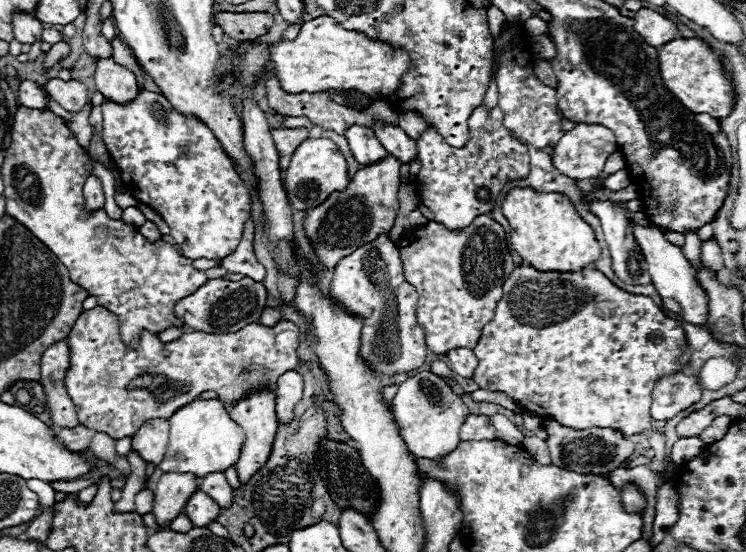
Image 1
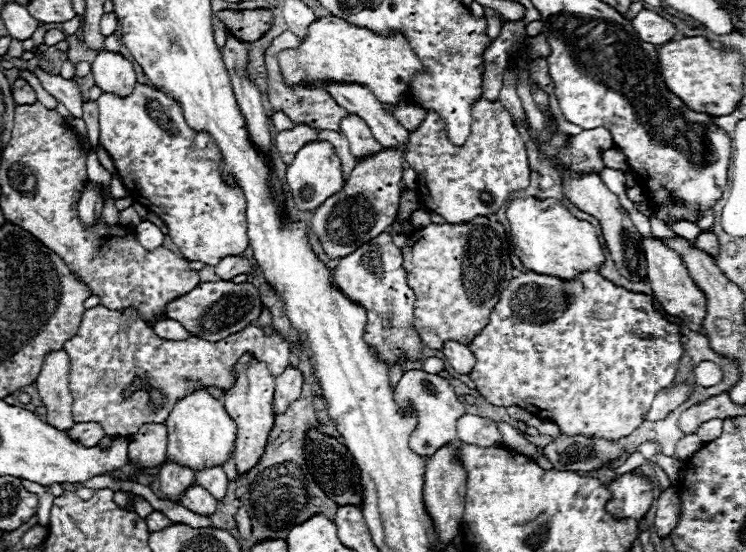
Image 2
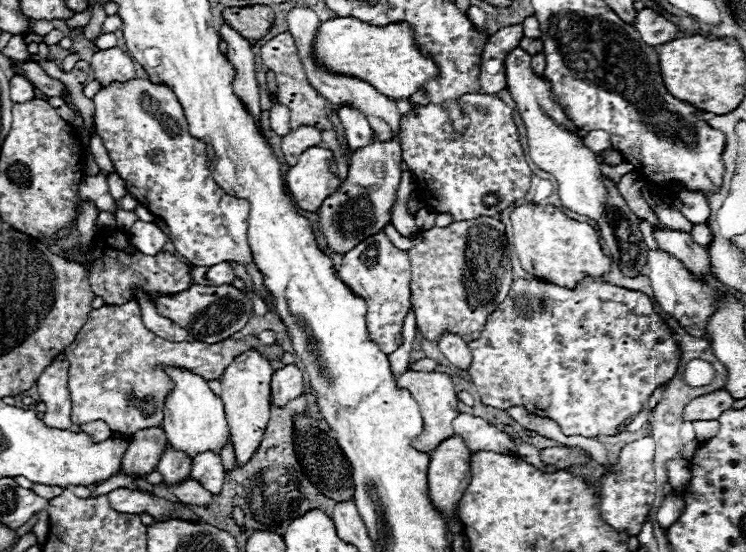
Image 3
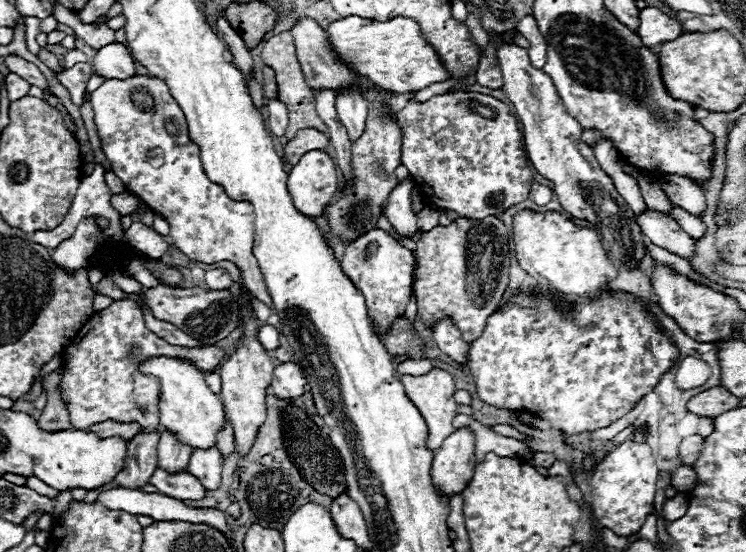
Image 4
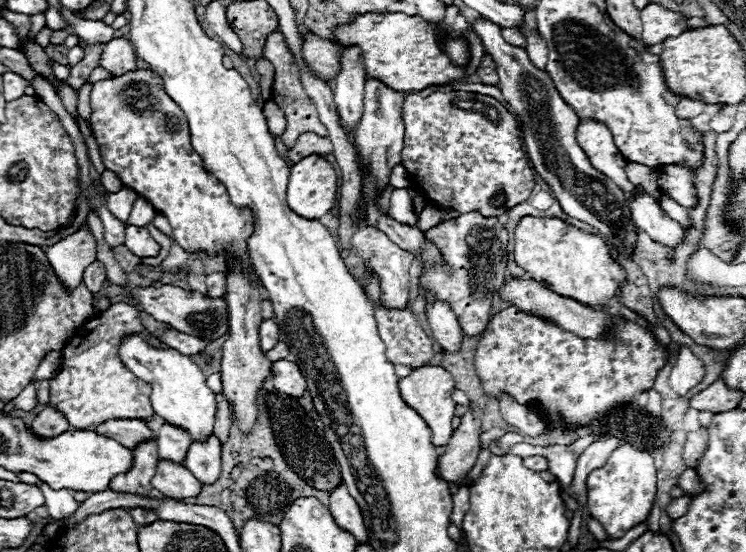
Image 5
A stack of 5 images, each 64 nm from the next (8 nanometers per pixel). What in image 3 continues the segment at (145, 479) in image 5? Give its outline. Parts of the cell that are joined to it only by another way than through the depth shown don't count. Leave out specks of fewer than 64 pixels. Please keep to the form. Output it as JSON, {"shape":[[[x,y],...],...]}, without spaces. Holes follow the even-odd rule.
{"shape":[[[144,428],[130,436],[126,456],[122,458],[122,474],[144,478],[154,472],[164,450],[166,436],[162,428]]]}

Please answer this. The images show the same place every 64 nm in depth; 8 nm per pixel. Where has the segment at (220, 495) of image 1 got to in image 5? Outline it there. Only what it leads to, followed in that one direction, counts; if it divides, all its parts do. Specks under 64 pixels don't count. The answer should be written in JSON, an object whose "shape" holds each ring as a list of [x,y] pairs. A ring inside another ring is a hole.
{"shape":[[[210,434],[206,438],[206,442],[192,442],[186,458],[184,458],[184,466],[202,482],[202,484],[212,484],[214,480],[218,480],[220,476],[220,440]]]}

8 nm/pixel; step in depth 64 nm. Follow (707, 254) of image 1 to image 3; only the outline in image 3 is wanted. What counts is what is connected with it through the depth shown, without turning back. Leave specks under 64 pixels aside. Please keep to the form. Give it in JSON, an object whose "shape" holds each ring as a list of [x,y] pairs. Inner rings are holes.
{"shape":[[[692,224],[690,236],[694,236],[694,240],[698,240],[698,244],[702,244],[702,246],[708,246],[708,242],[712,240],[712,232],[710,232],[708,224]]]}

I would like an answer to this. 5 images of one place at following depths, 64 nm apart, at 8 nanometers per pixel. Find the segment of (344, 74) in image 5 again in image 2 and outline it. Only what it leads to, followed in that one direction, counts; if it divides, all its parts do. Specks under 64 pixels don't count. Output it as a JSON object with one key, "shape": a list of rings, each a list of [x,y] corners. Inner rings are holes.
{"shape":[[[348,114],[346,118],[342,118],[340,122],[340,128],[342,128],[342,134],[346,136],[348,144],[350,144],[350,152],[356,156],[356,158],[362,158],[366,154],[372,154],[372,152],[378,152],[382,146],[374,140],[368,124],[356,116],[356,114]]]}

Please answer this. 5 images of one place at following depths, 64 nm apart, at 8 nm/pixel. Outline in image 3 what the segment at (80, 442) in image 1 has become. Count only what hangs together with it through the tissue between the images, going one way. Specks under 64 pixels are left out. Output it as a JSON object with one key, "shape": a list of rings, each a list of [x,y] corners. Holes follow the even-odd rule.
{"shape":[[[100,420],[98,422],[90,422],[90,424],[84,424],[84,426],[78,426],[78,430],[90,434],[94,438],[94,442],[102,442],[102,440],[106,440],[106,438],[110,438],[114,434],[110,430],[110,426],[106,422],[100,422]]]}

